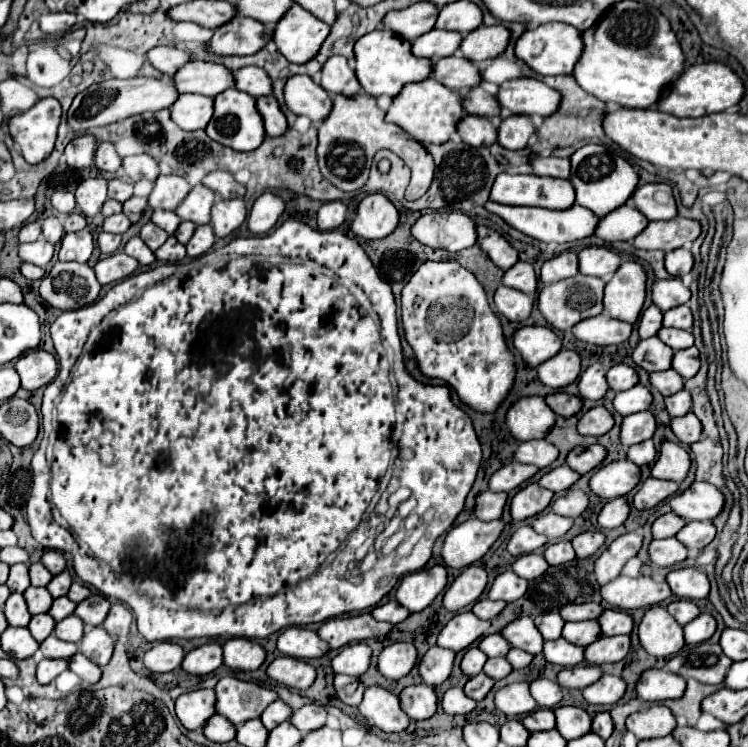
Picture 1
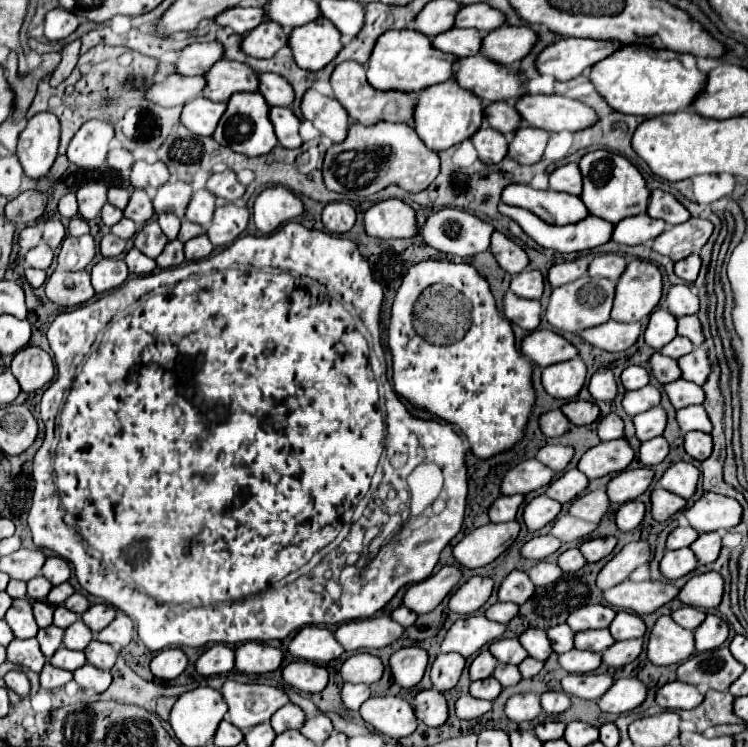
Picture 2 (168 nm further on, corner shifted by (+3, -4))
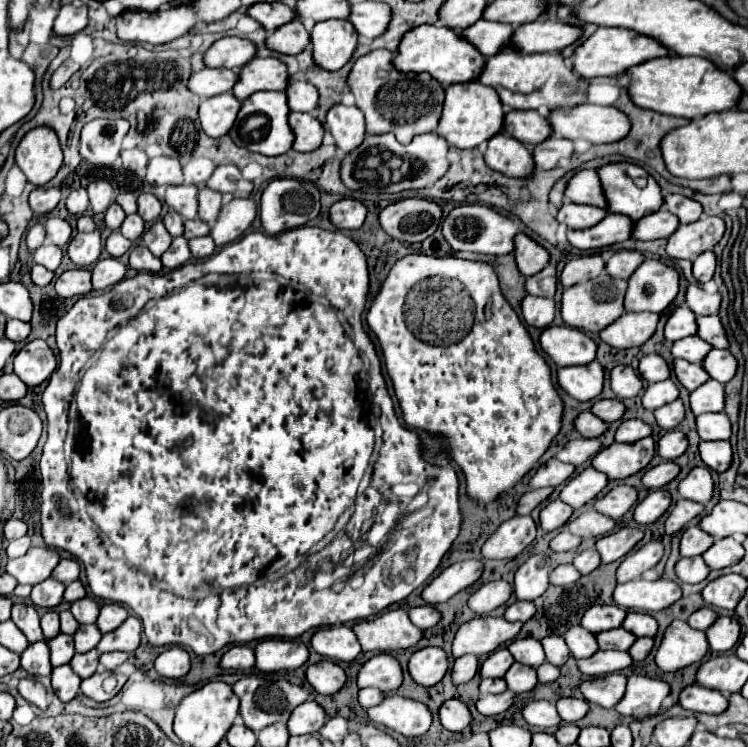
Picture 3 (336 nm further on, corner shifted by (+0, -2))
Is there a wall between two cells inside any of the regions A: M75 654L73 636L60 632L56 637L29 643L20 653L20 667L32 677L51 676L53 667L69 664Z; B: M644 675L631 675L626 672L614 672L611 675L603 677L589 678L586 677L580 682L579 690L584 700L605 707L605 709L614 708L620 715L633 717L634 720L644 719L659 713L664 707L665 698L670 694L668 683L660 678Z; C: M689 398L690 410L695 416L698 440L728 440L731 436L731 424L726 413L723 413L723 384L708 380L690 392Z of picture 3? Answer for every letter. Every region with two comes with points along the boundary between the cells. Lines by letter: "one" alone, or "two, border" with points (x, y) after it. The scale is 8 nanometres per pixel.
A: two, border (43, 639), (49, 650), (50, 663), (53, 666)
B: two, border (628, 673), (622, 696), (613, 707)
C: two, border (722, 412), (701, 412), (695, 416)

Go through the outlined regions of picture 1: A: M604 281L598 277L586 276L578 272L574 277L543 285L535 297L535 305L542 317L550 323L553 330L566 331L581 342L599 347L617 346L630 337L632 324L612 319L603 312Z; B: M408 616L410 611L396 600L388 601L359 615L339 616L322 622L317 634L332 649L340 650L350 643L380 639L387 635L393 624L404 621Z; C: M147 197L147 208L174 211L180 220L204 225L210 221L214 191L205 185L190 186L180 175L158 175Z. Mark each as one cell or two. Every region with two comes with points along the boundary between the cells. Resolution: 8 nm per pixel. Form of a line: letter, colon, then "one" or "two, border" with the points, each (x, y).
A: two, border (602, 312), (582, 319), (569, 331)
B: two, border (368, 610), (374, 618), (392, 624)
C: two, border (191, 186), (188, 193), (174, 210)

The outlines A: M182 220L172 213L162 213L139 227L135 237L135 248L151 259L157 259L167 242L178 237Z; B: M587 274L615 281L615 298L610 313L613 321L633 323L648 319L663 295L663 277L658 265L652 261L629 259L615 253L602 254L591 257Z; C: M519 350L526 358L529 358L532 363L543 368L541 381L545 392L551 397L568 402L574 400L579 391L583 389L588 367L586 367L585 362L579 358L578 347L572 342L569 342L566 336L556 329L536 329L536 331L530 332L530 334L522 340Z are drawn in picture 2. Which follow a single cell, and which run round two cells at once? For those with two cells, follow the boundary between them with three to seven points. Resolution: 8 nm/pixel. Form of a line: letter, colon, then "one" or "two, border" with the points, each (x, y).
A: two, border (156, 217), (155, 220), (160, 229), (170, 239)
B: two, border (629, 259), (622, 275), (616, 281), (616, 287)
C: two, border (577, 356), (562, 362), (549, 364), (543, 368)

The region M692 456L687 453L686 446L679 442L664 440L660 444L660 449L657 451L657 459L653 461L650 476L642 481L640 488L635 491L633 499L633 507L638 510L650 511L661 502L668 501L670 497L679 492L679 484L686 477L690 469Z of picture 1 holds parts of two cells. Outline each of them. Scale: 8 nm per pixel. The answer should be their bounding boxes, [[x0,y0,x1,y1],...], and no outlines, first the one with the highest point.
[[650,440,692,484],[633,476,679,511]]

